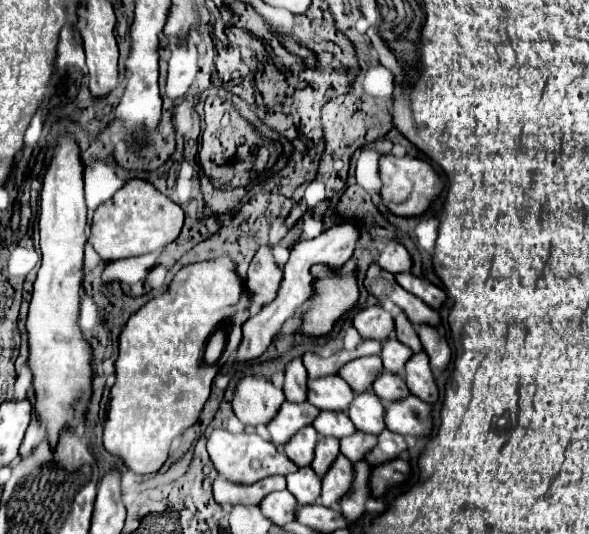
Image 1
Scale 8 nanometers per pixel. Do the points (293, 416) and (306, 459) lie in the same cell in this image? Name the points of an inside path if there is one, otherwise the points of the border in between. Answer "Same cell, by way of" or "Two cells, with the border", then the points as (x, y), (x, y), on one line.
Two cells, with the border (283, 451), (283, 446), (293, 436), (295, 436), (296, 433), (299, 433), (300, 429), (303, 429), (306, 425), (312, 424)

